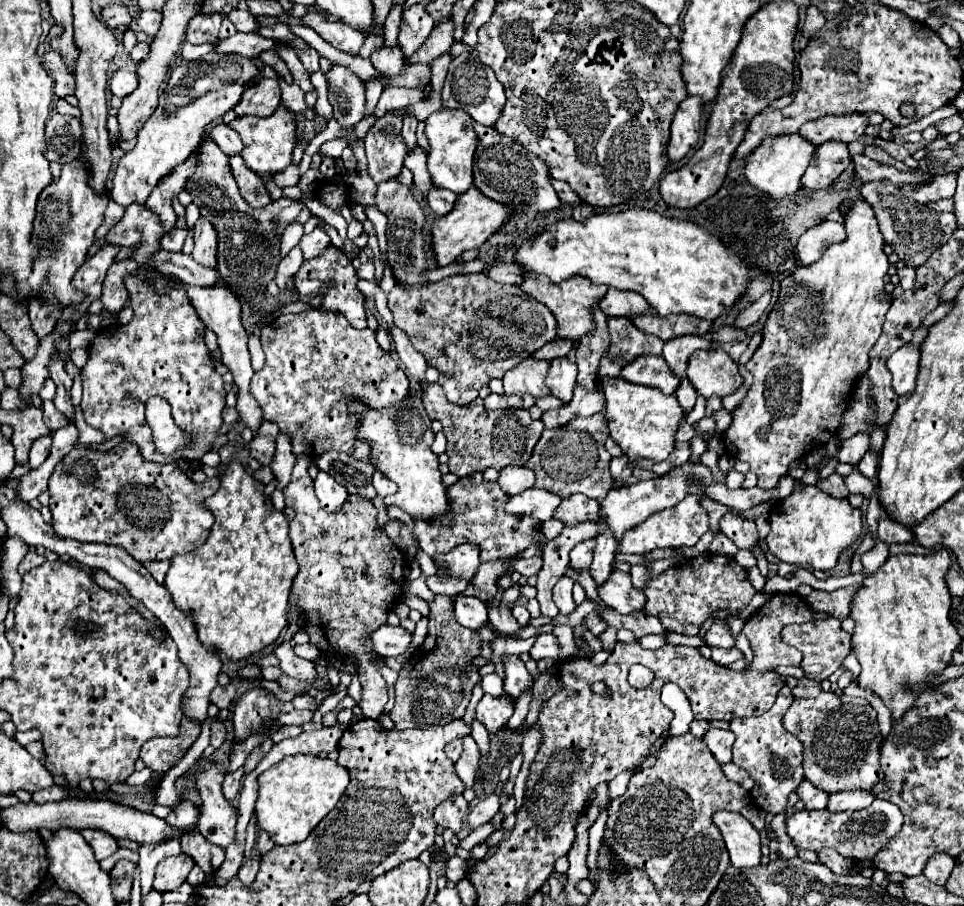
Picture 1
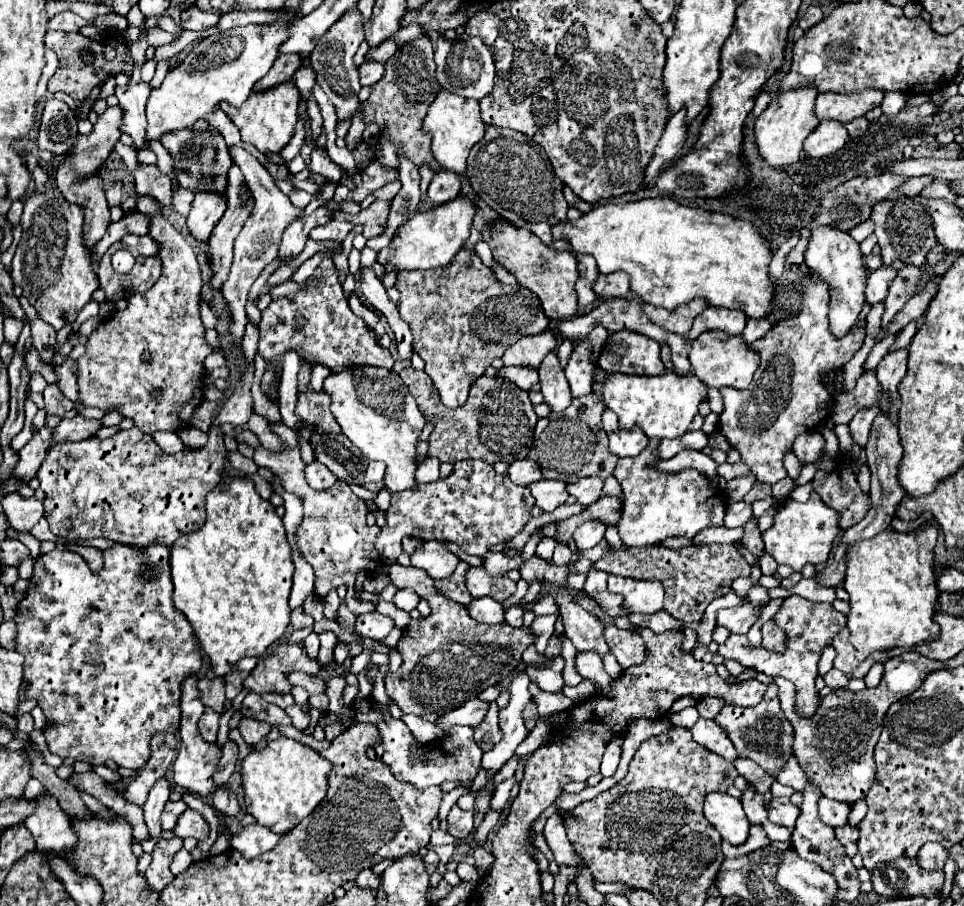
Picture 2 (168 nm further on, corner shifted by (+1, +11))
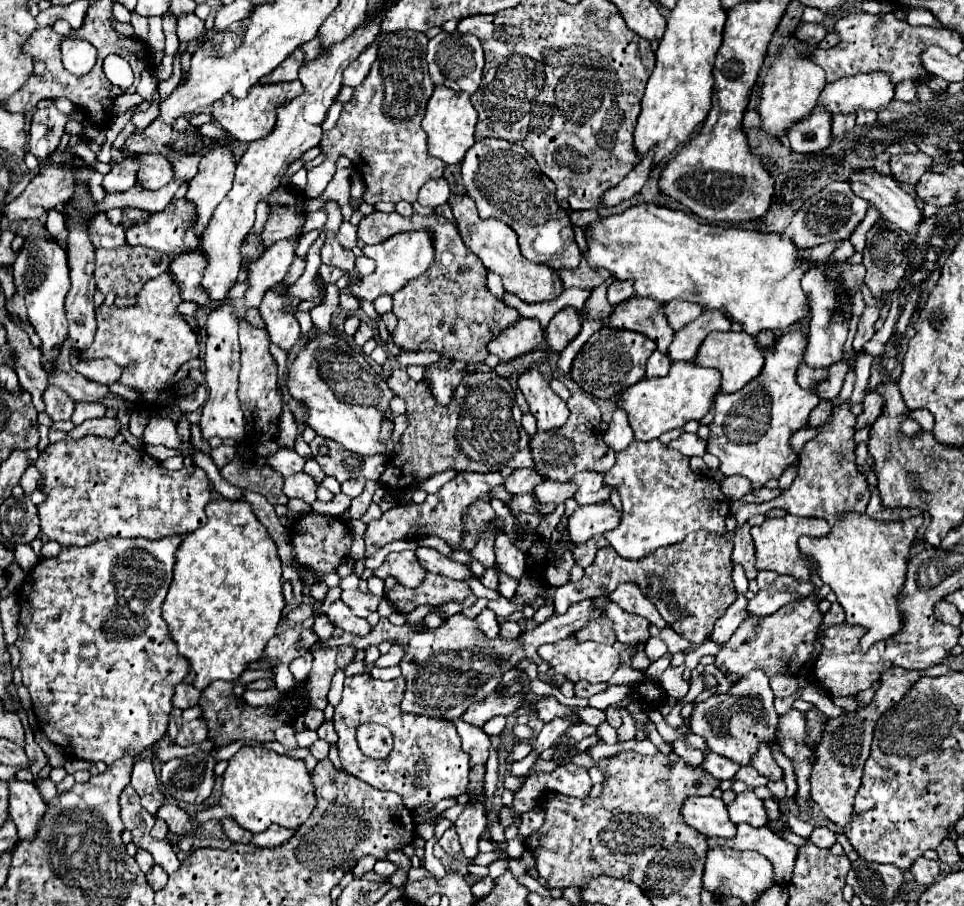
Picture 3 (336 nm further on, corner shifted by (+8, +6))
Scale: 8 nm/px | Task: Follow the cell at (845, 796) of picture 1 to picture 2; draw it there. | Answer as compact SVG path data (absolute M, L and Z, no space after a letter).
M829 798L819 800L819 818L823 820L823 824L827 824L831 828L845 826L849 812L851 812L851 806L845 802L829 800Z

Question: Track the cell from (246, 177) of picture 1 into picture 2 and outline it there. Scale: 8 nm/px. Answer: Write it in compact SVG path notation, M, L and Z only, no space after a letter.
M231 166L229 170L229 186L227 186L227 210L223 218L217 222L217 226L211 232L209 238L209 264L211 264L211 288L219 290L223 282L227 280L229 266L233 260L233 240L237 238L239 230L243 228L243 222L249 218L253 202L241 202L239 190L243 190L245 180L237 166Z

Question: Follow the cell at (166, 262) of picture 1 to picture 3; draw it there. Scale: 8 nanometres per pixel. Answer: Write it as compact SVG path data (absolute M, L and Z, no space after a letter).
M96 213L96 217L88 223L90 227L90 237L94 247L104 247L104 249L116 249L124 247L126 243L126 233L122 225L112 225L104 213Z

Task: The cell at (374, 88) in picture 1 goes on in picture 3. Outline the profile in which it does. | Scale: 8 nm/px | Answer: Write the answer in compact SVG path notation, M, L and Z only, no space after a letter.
M342 157L336 165L338 165L338 169L336 169L332 181L328 183L326 191L316 199L306 199L304 211L308 213L308 211L324 207L326 201L336 201L336 203L340 203L343 221L348 221L350 215L352 215L352 207L348 205L348 199L350 199L350 181L348 181L348 177L352 173L352 161Z

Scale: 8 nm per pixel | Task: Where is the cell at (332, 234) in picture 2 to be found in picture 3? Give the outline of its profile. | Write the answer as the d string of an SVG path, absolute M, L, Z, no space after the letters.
M342 221L340 231L336 231L336 239L340 239L344 249L354 249L356 247L356 227L348 221Z

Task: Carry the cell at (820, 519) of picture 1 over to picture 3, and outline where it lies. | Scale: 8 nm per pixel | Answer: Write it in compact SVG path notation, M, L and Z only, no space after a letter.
M784 515L778 519L766 519L760 527L752 527L752 539L756 545L756 569L772 569L778 575L792 575L796 579L804 579L808 581L812 575L812 565L808 563L808 559L800 553L798 549L798 537L800 535L808 535L808 537L824 537L828 535L830 527L826 523L826 519L804 519L804 517L796 517L796 515Z

